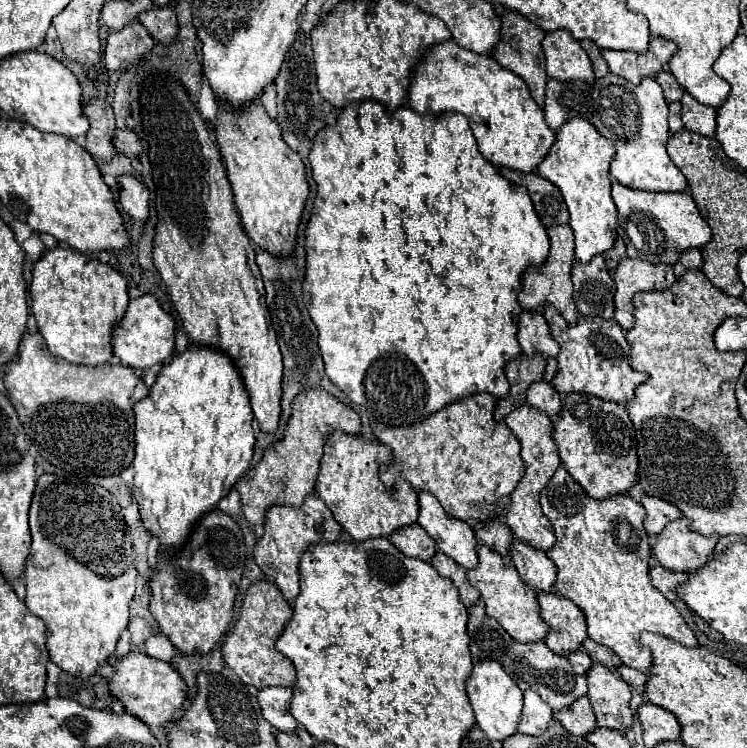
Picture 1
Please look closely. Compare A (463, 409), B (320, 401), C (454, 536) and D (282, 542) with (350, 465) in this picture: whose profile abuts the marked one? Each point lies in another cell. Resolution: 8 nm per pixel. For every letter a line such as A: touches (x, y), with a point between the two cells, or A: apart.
A: touches (396, 477)
B: touches (322, 452)
C: touches (418, 507)
D: touches (329, 509)

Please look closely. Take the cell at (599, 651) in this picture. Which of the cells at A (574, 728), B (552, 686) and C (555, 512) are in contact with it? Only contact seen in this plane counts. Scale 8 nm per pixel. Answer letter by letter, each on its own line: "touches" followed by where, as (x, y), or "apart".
A: apart
B: apart
C: touches (606, 647)

